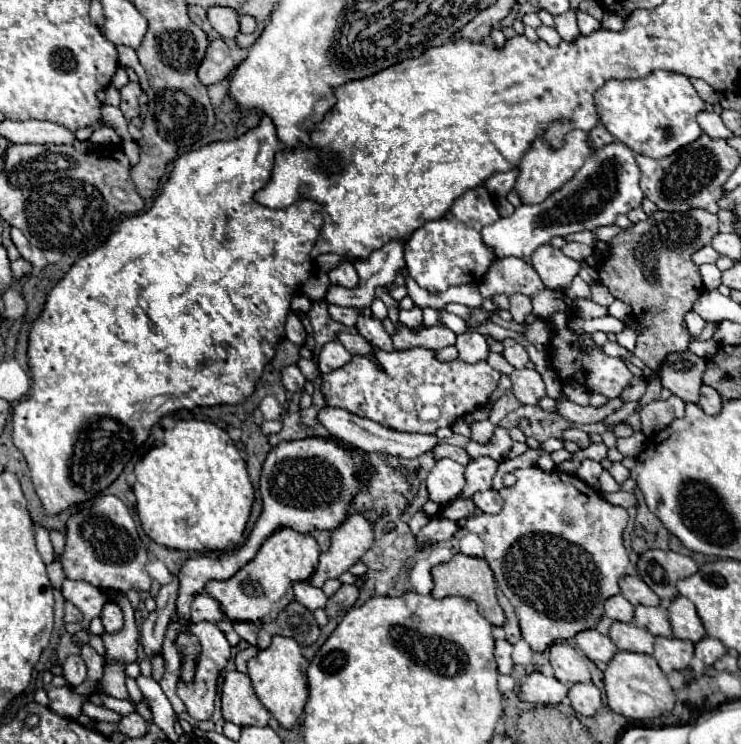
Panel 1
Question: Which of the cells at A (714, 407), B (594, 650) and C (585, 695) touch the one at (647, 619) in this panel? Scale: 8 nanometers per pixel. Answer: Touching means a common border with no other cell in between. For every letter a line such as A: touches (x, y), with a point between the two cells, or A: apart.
A: apart
B: apart
C: apart

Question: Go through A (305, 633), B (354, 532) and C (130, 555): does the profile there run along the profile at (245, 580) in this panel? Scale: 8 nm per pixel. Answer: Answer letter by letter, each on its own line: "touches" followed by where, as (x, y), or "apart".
A: touches (278, 613)
B: touches (315, 567)
C: apart

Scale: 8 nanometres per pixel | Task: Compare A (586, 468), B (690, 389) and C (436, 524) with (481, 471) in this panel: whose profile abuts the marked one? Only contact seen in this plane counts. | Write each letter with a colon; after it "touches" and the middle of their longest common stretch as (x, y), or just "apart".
A: apart
B: apart
C: apart

